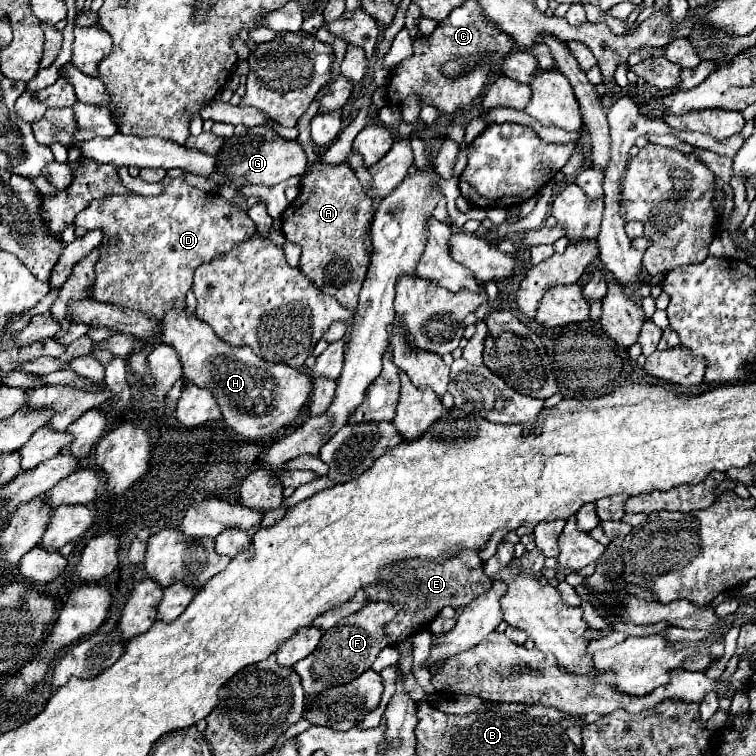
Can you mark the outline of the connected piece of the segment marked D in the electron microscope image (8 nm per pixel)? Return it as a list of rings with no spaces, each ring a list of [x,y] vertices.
[[[165,176],[161,184],[163,192],[159,196],[141,196],[137,192],[105,196],[99,202],[91,202],[75,218],[75,226],[83,226],[87,230],[101,228],[105,232],[103,244],[105,248],[111,248],[101,258],[101,264],[97,264],[93,298],[105,304],[151,314],[151,318],[155,320],[163,320],[165,312],[171,308],[185,308],[185,296],[191,290],[193,272],[201,264],[211,262],[215,256],[229,252],[231,248],[249,240],[257,232],[247,212],[229,204],[223,196],[201,192],[199,188],[189,186],[183,178]]]

